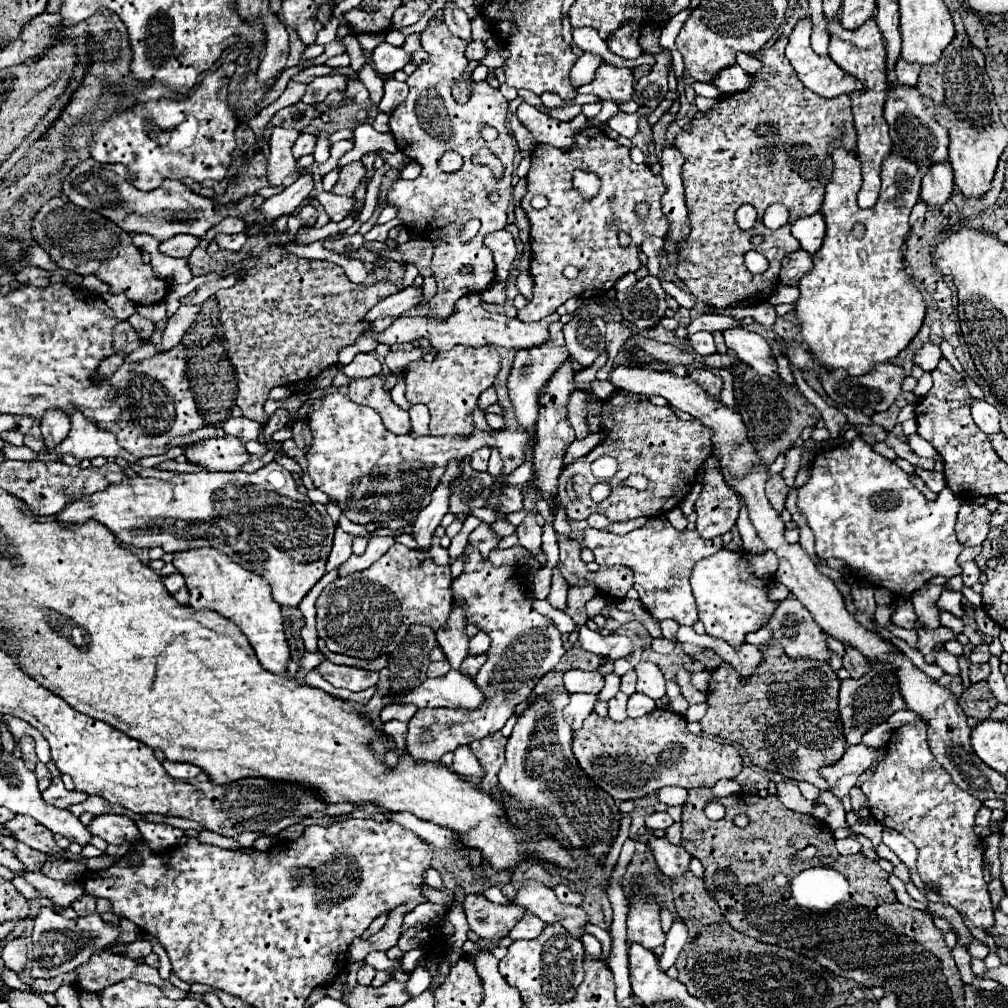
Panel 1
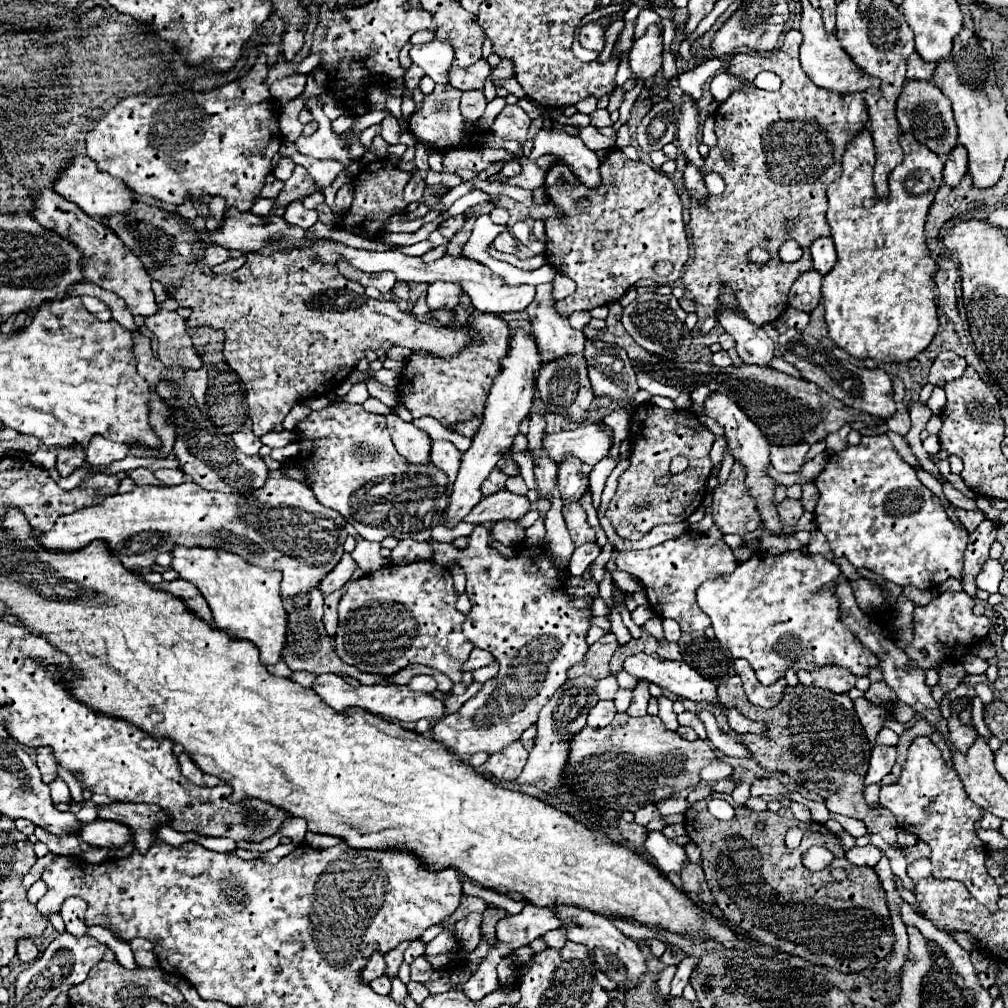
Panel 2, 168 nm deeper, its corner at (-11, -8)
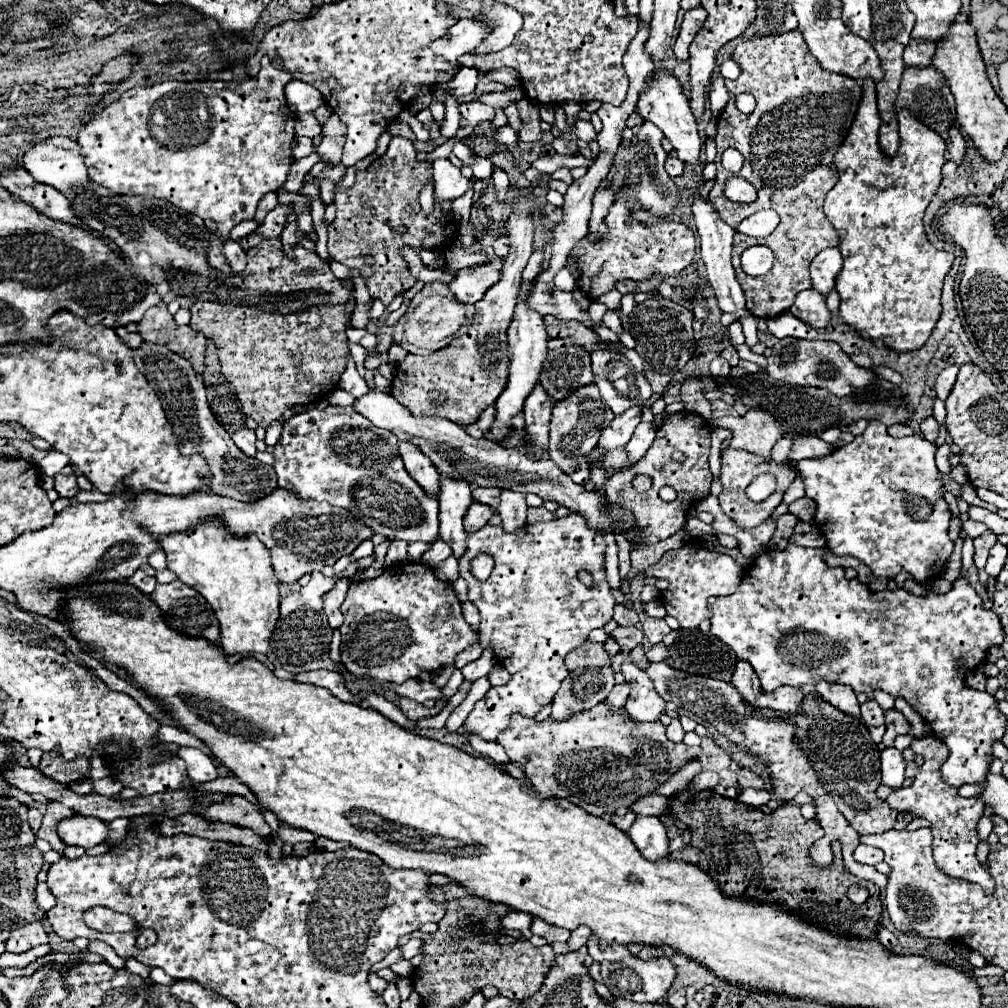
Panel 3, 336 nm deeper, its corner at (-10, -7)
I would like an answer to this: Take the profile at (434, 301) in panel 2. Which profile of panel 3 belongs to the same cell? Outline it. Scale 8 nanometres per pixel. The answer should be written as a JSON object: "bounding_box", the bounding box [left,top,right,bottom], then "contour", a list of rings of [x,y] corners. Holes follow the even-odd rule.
{"bounding_box":[449,260,503,304],"contour":[[[491,260],[479,268],[463,268],[455,280],[449,282],[449,292],[463,304],[475,304],[499,280],[503,260]]]}

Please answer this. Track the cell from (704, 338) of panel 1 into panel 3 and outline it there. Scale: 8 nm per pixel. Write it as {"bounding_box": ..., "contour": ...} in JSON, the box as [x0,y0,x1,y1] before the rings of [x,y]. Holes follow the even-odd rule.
{"bounding_box":[711,356,729,376],"contour":[[[715,356],[713,362],[711,362],[711,374],[713,376],[729,376],[729,362],[723,358],[723,356]]]}

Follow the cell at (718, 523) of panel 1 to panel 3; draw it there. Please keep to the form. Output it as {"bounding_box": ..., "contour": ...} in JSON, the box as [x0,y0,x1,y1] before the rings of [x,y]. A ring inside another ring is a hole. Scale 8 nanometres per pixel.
{"bounding_box":[719,450,797,528],"contour":[[[723,450],[721,454],[721,484],[723,484],[723,492],[719,494],[719,504],[721,504],[721,510],[739,526],[739,528],[755,528],[759,526],[761,522],[765,522],[771,512],[781,504],[783,500],[783,494],[785,490],[789,488],[789,484],[793,482],[797,470],[789,464],[775,464],[775,462],[769,462],[765,464],[759,456],[753,456],[751,452],[743,452],[743,450]],[[763,472],[773,472],[775,478],[777,478],[777,490],[765,500],[765,502],[751,502],[747,496],[745,496],[745,488]]]}

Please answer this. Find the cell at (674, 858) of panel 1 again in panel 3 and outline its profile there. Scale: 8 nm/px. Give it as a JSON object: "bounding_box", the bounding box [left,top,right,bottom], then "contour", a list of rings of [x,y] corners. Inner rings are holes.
{"bounding_box":[629,816,669,860],"contour":[[[637,816],[629,828],[629,838],[647,860],[663,860],[669,856],[669,838],[657,816]]]}

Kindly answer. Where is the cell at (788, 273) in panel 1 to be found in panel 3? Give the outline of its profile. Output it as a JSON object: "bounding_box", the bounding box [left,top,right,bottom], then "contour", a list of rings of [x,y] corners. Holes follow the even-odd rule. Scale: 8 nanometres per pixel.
{"bounding_box":[789,288,831,328],"contour":[[[813,288],[799,292],[799,296],[795,298],[795,302],[789,310],[793,316],[797,316],[799,320],[807,322],[813,328],[825,328],[831,318],[831,314],[825,306],[825,296],[815,292]]]}

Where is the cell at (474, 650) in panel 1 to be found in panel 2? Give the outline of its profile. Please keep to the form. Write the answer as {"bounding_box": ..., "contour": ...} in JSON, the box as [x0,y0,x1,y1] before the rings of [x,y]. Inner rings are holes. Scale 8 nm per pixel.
{"bounding_box":[472,661,498,683],"contour":[[[498,661],[490,663],[488,667],[482,667],[482,669],[472,671],[472,675],[474,675],[474,681],[478,681],[478,683],[486,683],[486,681],[494,679],[498,675]]]}

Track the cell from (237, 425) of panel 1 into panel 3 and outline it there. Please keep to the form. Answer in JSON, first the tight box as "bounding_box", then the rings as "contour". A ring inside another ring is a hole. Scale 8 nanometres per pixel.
{"bounding_box":[233,428,257,456],"contour":[[[241,428],[241,430],[237,430],[235,434],[233,434],[233,442],[237,444],[237,448],[241,450],[241,452],[245,452],[247,456],[255,456],[255,442],[257,442],[257,438],[255,438],[255,432],[253,430],[249,430],[249,428]]]}

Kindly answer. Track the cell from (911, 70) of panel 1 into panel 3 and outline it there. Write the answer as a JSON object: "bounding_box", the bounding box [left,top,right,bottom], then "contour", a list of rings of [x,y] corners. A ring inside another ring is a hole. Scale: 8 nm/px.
{"bounding_box":[903,40,935,68],"contour":[[[911,40],[903,52],[903,62],[907,68],[927,68],[931,66],[935,54],[935,44],[925,40]]]}

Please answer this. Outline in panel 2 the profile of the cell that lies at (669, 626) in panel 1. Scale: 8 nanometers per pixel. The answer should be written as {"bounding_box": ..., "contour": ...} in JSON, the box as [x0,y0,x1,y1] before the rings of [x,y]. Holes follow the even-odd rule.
{"bounding_box":[662,619,680,641],"contour":[[[662,619],[662,627],[664,627],[664,637],[668,641],[678,641],[680,639],[680,627],[674,619]]]}

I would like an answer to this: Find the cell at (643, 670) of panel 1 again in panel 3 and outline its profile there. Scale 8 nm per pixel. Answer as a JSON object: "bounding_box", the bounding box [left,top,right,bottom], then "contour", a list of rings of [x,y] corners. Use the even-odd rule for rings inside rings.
{"bounding_box":[667,718,685,742],"contour":[[[673,718],[671,724],[667,726],[667,738],[673,742],[681,742],[683,736],[685,736],[685,730],[681,728],[681,722],[677,718]]]}

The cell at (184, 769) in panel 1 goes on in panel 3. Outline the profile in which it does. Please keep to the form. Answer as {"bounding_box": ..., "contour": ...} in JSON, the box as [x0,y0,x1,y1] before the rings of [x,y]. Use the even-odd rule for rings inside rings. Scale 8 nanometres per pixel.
{"bounding_box":[179,748,217,782],"contour":[[[179,748],[179,758],[185,760],[187,764],[187,774],[191,780],[195,782],[211,782],[215,780],[217,774],[217,766],[213,764],[211,756],[207,756],[205,752],[197,750],[197,748]]]}

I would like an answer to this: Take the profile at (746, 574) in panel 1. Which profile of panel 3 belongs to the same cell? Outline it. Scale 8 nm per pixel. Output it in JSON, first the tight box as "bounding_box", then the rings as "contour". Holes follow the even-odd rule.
{"bounding_box":[709,538,1005,786],"contour":[[[965,538],[965,544],[963,544],[963,566],[961,566],[961,574],[959,578],[953,582],[955,586],[947,592],[947,594],[933,594],[929,592],[927,596],[915,596],[911,592],[905,592],[901,588],[897,588],[895,592],[891,590],[883,590],[883,592],[869,592],[869,588],[865,588],[859,580],[847,580],[845,578],[845,570],[843,568],[831,568],[827,566],[827,562],[823,560],[823,548],[803,548],[803,546],[795,546],[795,544],[789,544],[785,550],[769,550],[761,556],[755,558],[753,566],[749,570],[745,570],[745,576],[737,588],[737,592],[733,592],[731,596],[713,596],[709,600],[709,608],[713,612],[711,616],[711,632],[721,640],[725,642],[727,646],[733,648],[733,652],[737,654],[737,658],[749,662],[753,666],[753,670],[757,672],[759,680],[761,680],[761,686],[765,692],[773,692],[777,686],[799,686],[799,684],[815,684],[819,680],[827,680],[827,682],[839,682],[839,684],[849,684],[857,694],[859,692],[865,692],[867,696],[871,696],[871,692],[875,688],[879,690],[885,690],[889,692],[891,696],[901,696],[905,698],[925,720],[929,720],[933,724],[933,732],[937,738],[941,738],[947,748],[949,748],[949,758],[945,760],[945,764],[941,766],[941,776],[947,784],[951,786],[961,786],[961,784],[979,784],[985,780],[985,774],[987,774],[987,766],[991,764],[993,760],[993,754],[991,754],[991,744],[995,740],[1001,740],[1003,738],[1003,732],[1005,732],[1005,716],[995,708],[995,698],[987,692],[977,692],[977,690],[971,690],[963,684],[963,678],[969,670],[973,670],[979,662],[985,660],[985,652],[989,646],[995,646],[995,644],[1001,644],[1003,642],[1003,630],[1001,630],[1001,622],[997,618],[997,614],[993,610],[985,610],[983,608],[983,602],[979,598],[979,594],[971,588],[971,584],[967,582],[965,574],[967,570],[973,566],[973,538]]]}

